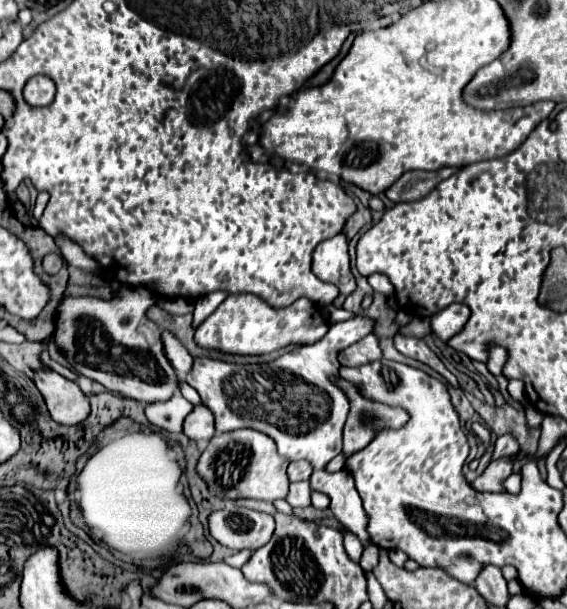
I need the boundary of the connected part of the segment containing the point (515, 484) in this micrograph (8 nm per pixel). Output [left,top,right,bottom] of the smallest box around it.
[503,473,521,493]

